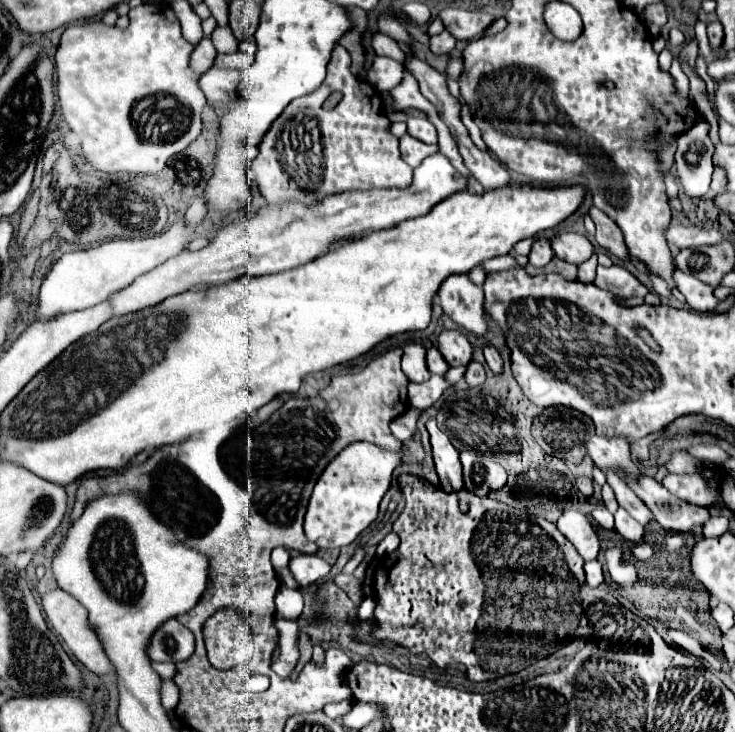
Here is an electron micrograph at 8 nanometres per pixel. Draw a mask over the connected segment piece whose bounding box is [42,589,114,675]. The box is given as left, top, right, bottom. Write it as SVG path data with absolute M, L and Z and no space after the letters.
M54 589L54 591L48 591L44 597L42 597L42 607L44 607L44 613L52 625L52 629L64 639L64 643L68 645L68 649L74 653L74 657L92 673L96 675L106 675L106 673L114 673L114 665L110 663L106 651L104 651L104 645L98 637L98 633L94 631L94 627L88 623L88 611L66 591L62 589Z

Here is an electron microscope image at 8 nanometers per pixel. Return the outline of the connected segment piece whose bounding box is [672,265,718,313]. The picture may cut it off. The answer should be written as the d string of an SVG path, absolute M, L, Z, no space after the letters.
M674 265L672 279L692 309L696 309L700 313L708 313L708 311L714 311L714 307L718 305L718 299L714 297L710 285L702 283L694 275L680 271L676 265Z

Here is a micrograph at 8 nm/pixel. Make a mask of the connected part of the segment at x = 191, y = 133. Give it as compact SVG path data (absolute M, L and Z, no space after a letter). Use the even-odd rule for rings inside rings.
M158 1L158 3L142 3L138 7L134 7L134 11L130 11L130 25L126 29L118 29L116 25L106 25L102 21L90 21L90 23L84 23L84 25L70 25L62 37L62 43L58 47L58 53L56 53L56 67L58 67L58 101L60 101L60 111L62 111L62 117L64 121L68 123L68 127L72 131L76 131L84 143L82 143L82 151L84 151L84 157L86 161L98 169L98 171L104 171L104 173L144 173L144 175L154 175L154 173L160 173L166 165L166 161L180 153L188 143L192 143L198 135L200 135L200 129L202 129L202 111L204 111L204 95L202 95L202 89L198 87L198 73L194 73L190 67L188 67L188 57L192 53L192 45L182 37L180 33L180 21L178 17L174 15L174 11L170 9L168 3L164 1ZM150 97L150 121L148 123L136 123L132 113L134 113L134 107L142 101L142 99L148 99Z

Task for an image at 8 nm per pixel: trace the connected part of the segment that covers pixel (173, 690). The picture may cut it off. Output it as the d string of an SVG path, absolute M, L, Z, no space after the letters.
M162 679L160 699L162 699L162 707L164 707L164 709L174 709L174 707L178 705L180 689L178 689L178 685L174 683L174 679Z

